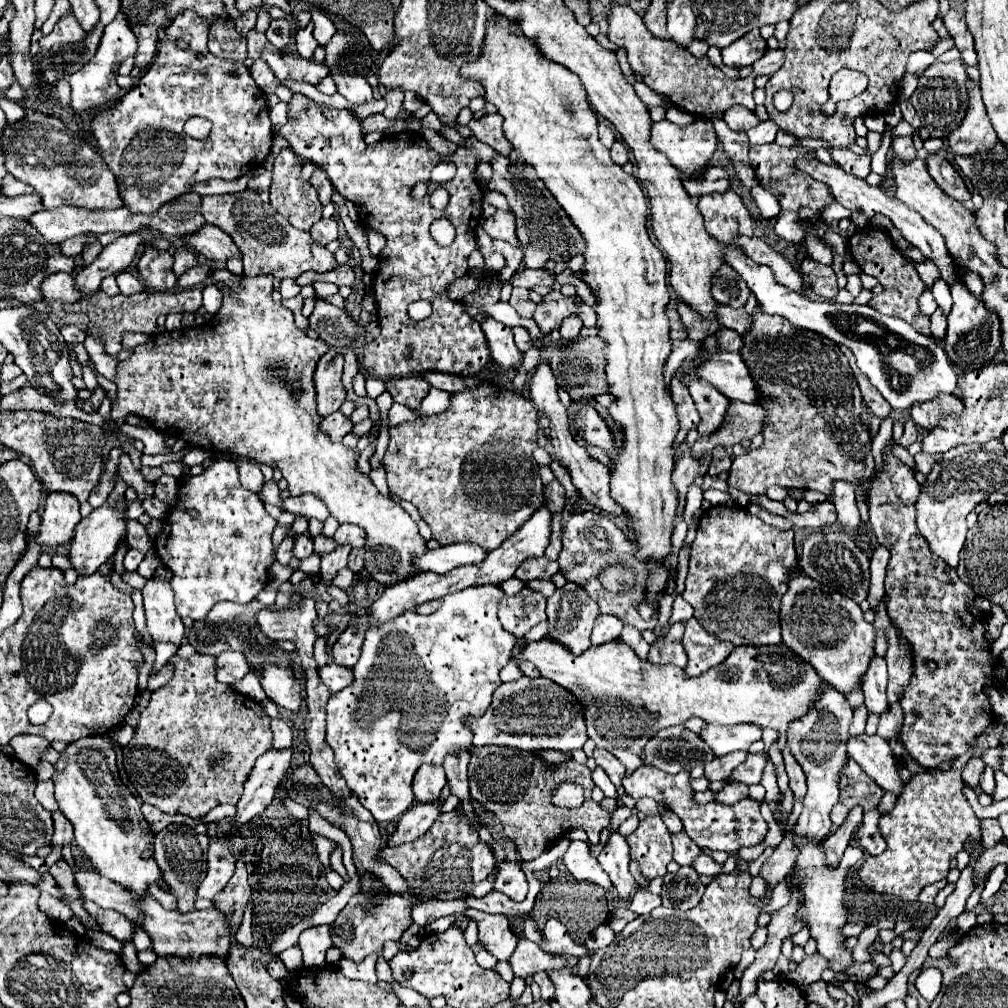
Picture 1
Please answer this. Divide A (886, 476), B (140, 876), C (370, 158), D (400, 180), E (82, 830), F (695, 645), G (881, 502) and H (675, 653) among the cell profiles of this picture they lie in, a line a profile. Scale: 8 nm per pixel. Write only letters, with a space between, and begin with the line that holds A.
A G
B E
C D
F
H

